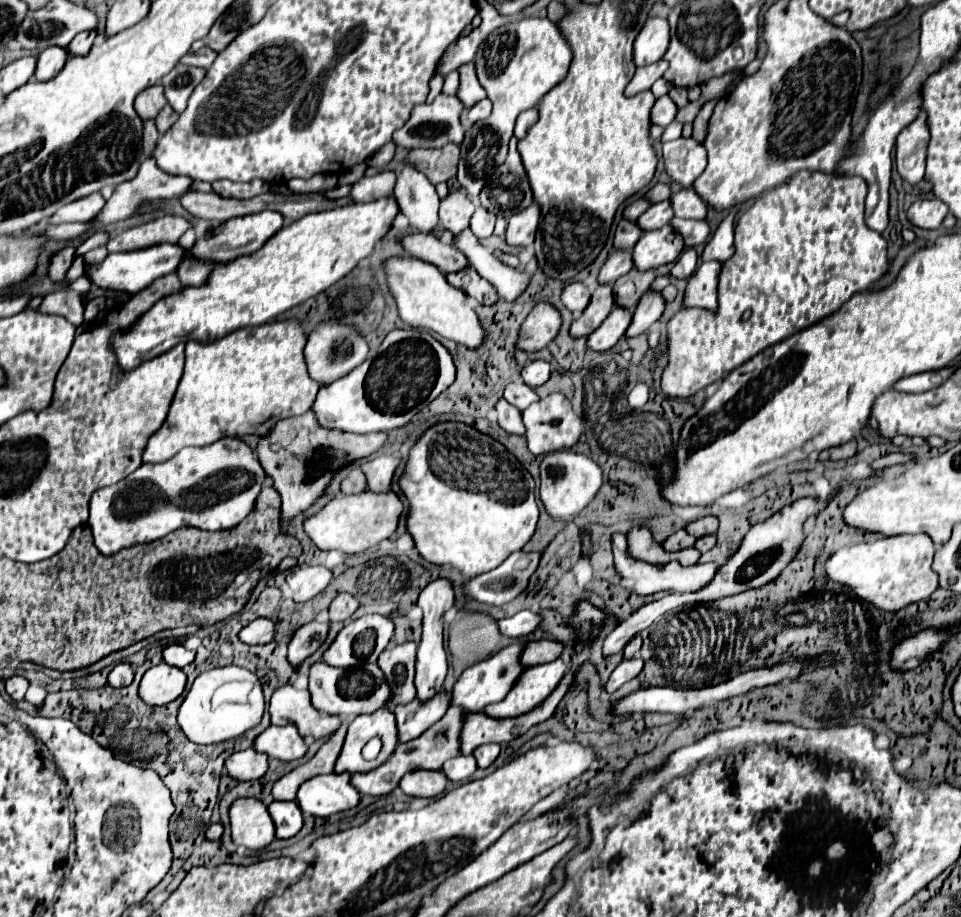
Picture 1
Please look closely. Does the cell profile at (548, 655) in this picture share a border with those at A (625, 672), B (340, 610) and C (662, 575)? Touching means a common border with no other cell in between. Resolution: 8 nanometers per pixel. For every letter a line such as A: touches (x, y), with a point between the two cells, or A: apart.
A: apart
B: apart
C: apart

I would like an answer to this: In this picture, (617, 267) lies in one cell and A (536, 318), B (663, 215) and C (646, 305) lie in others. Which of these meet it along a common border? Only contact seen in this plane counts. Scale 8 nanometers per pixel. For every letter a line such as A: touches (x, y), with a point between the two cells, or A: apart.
A: apart
B: apart
C: apart

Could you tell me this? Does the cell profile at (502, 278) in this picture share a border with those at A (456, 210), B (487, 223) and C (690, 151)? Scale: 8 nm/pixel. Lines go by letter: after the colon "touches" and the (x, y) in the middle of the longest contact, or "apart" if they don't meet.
A: touches (459, 232)
B: touches (473, 234)
C: apart

